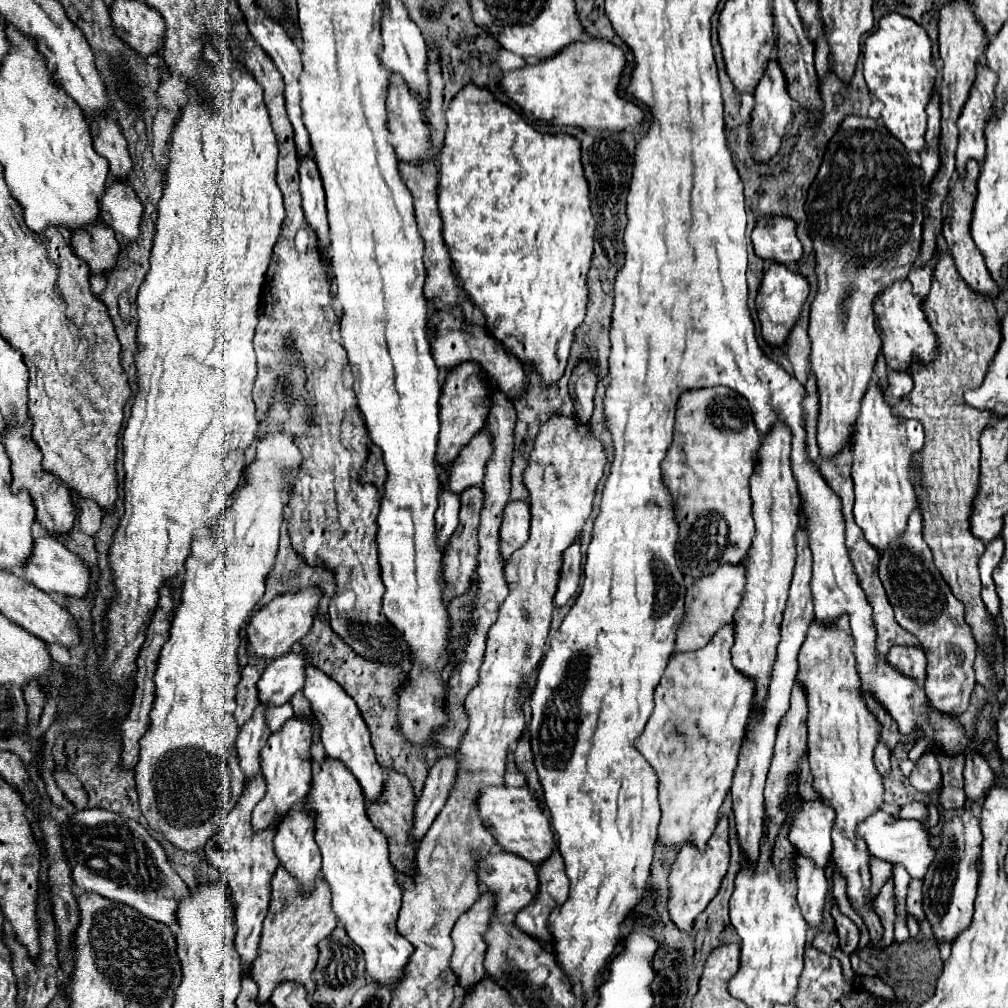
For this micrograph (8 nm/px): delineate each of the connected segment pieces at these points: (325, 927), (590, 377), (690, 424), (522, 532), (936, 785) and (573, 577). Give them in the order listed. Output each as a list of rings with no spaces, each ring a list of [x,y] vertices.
[[[280,866],[272,878],[272,900],[268,906],[268,916],[264,918],[262,938],[260,938],[260,956],[252,962],[252,978],[258,982],[258,1002],[266,1002],[272,996],[276,984],[284,980],[300,982],[314,992],[312,984],[312,970],[318,960],[318,942],[330,936],[336,926],[338,918],[330,906],[330,888],[320,878],[316,884],[316,892],[312,896],[300,896],[300,888],[296,888],[296,880],[288,876]]]
[[[580,362],[570,378],[570,396],[574,402],[574,416],[578,424],[586,424],[592,416],[592,396],[596,390],[594,364]]]
[[[726,386],[688,390],[678,400],[676,428],[670,454],[664,460],[664,478],[672,492],[676,514],[680,520],[680,538],[676,544],[676,560],[682,574],[700,578],[712,574],[724,562],[742,562],[754,538],[750,476],[758,466],[760,434],[754,426],[752,412],[744,396],[738,396]]]
[[[528,500],[510,502],[504,510],[504,520],[500,528],[500,552],[508,560],[514,550],[518,550],[528,540],[530,530],[530,508]]]
[[[924,752],[920,756],[920,760],[916,762],[916,770],[912,772],[910,782],[918,792],[924,792],[924,794],[940,790],[942,772],[940,772],[940,764],[938,764],[936,756],[932,756],[930,752]]]
[[[574,542],[564,552],[564,564],[560,570],[558,592],[554,596],[554,604],[566,604],[580,584],[580,544]]]

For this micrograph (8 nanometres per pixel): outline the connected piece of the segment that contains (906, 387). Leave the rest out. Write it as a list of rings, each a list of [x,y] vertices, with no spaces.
[[[890,372],[888,374],[888,388],[890,392],[900,400],[904,396],[908,396],[908,392],[912,390],[912,378],[910,374],[904,372]]]

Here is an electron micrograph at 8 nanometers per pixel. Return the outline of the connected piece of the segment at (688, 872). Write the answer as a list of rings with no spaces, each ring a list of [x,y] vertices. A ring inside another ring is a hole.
[[[720,816],[718,826],[708,840],[706,848],[698,848],[692,842],[684,842],[678,850],[676,862],[672,864],[670,872],[670,902],[668,912],[674,924],[682,930],[690,930],[694,918],[710,904],[710,900],[716,896],[720,882],[728,870],[730,862],[730,846],[728,846],[728,818]]]

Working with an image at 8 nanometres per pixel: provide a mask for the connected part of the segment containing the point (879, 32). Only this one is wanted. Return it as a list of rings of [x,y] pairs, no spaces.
[[[890,12],[880,18],[878,28],[864,42],[864,80],[868,90],[884,104],[882,120],[886,128],[908,148],[920,152],[926,132],[926,104],[936,84],[932,62],[932,40],[912,18]]]

